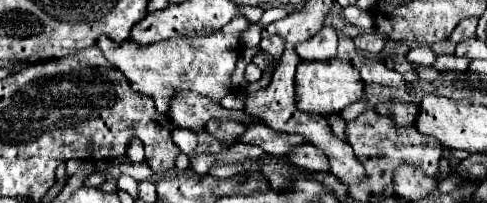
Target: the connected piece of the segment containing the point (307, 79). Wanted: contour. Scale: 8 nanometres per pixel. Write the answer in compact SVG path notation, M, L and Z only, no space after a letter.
M341 59L333 61L301 61L295 75L295 101L303 113L333 115L341 113L347 105L363 97L363 81L351 63Z

